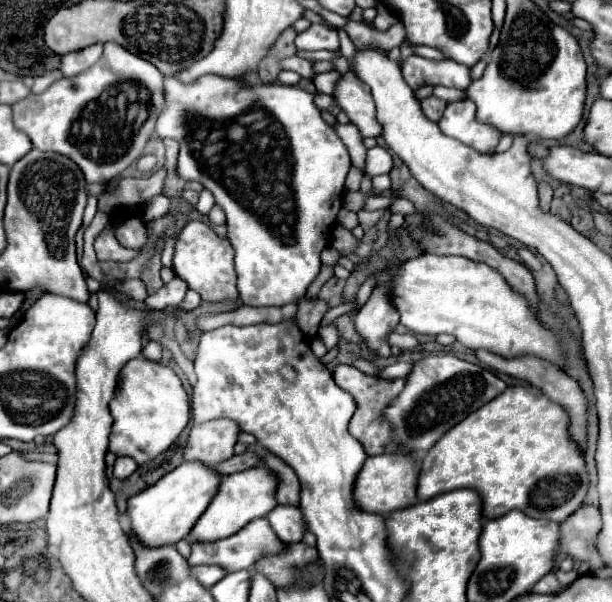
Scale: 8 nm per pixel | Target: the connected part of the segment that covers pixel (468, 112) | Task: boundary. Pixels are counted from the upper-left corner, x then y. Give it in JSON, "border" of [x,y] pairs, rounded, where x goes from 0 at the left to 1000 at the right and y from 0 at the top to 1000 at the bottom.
{"border":[[[760,163],[730,173],[721,199],[714,203],[721,219],[734,229],[753,233],[766,246],[786,256],[809,256],[809,246],[819,233],[819,223],[809,209],[779,199],[776,173]]]}

